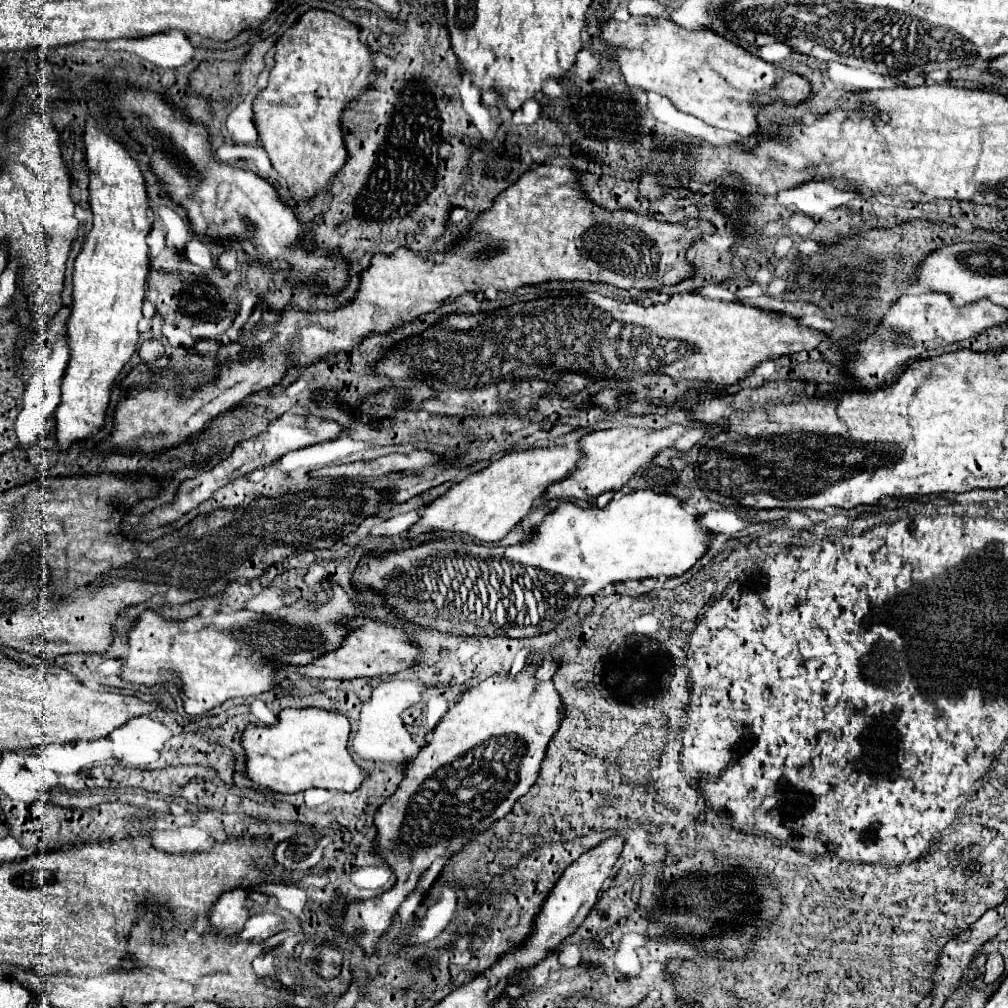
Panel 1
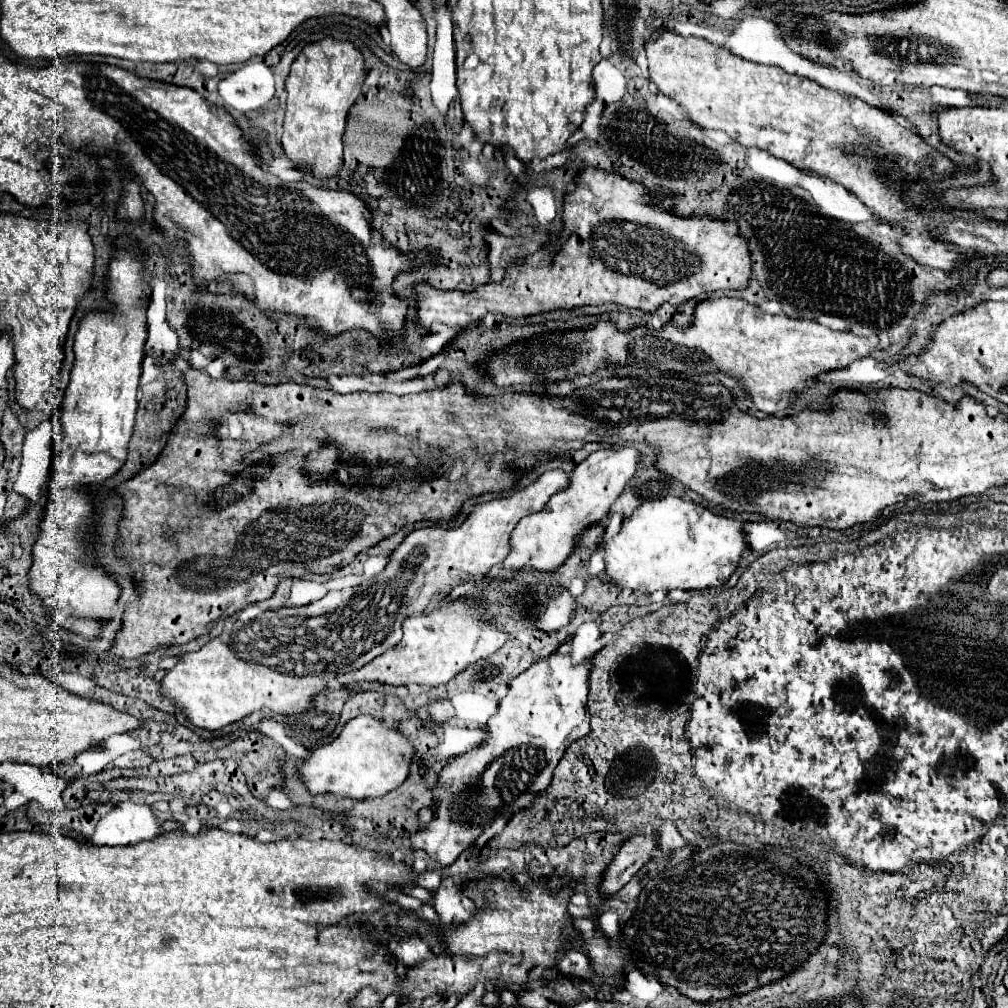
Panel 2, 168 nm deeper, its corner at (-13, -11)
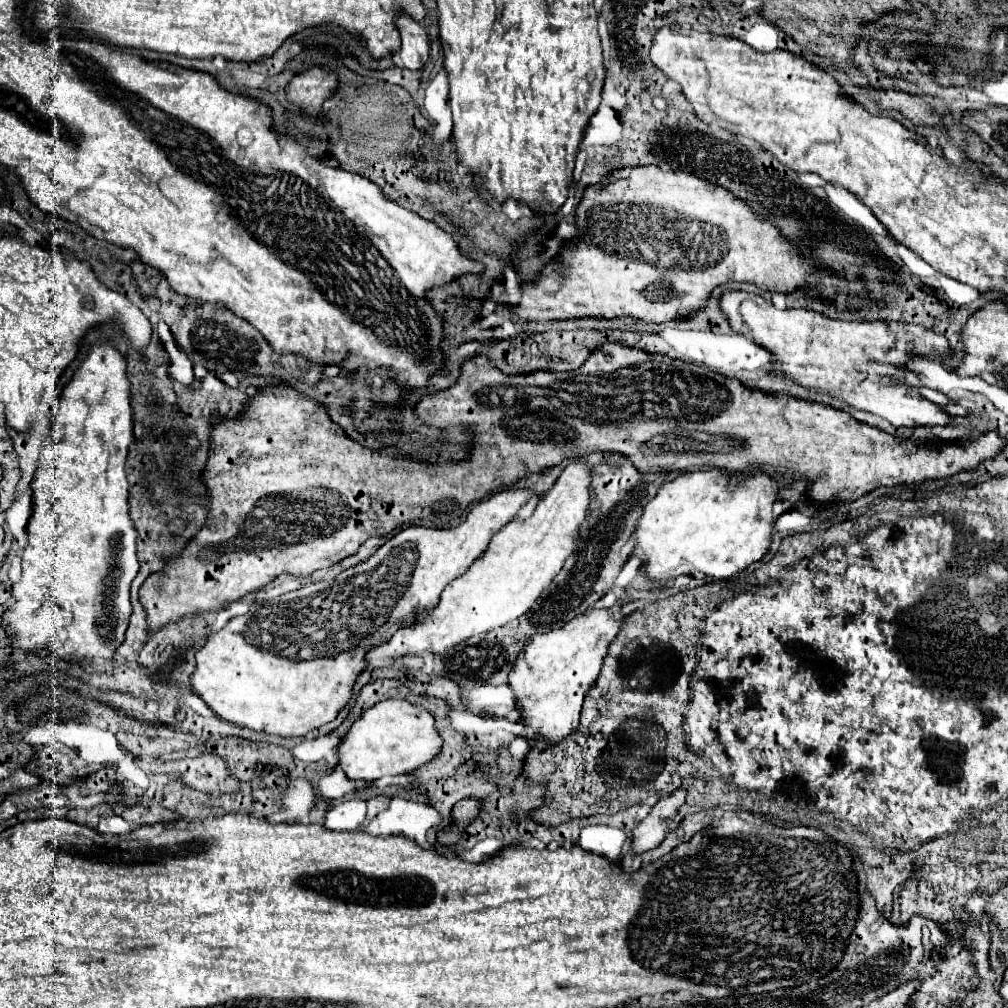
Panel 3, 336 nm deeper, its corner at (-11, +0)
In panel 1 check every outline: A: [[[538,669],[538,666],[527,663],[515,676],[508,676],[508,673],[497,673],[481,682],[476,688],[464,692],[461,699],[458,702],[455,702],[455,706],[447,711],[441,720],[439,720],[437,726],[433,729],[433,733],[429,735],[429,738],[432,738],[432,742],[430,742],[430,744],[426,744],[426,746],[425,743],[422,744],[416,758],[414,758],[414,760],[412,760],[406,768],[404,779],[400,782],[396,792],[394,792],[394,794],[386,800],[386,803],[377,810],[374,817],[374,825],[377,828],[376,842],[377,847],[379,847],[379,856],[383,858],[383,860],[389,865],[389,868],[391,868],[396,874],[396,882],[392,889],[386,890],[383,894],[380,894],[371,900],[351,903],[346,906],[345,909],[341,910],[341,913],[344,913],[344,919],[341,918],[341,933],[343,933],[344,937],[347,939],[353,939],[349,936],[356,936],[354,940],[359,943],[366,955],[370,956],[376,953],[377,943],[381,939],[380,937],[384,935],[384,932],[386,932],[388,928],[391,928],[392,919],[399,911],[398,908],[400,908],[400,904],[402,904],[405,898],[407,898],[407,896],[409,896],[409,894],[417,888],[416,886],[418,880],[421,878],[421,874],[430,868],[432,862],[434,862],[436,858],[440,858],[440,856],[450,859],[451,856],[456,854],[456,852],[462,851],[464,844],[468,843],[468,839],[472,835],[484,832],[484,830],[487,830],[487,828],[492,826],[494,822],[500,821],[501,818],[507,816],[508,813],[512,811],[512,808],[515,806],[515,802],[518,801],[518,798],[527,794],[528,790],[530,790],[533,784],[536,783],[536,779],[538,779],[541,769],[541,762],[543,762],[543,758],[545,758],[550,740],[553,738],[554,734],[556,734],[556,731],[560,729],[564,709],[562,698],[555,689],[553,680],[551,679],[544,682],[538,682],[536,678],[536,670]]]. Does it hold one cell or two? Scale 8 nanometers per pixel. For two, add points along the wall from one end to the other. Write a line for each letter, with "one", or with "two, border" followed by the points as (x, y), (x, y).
A: one

